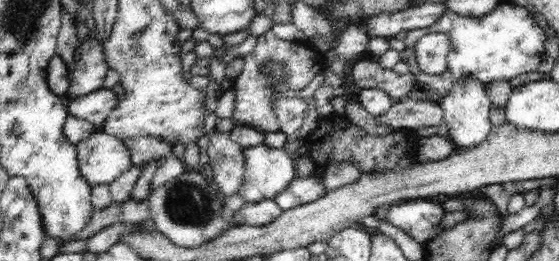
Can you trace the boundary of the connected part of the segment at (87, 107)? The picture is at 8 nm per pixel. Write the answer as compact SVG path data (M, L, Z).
M101 87L81 98L68 99L67 112L87 122L91 122L97 129L101 129L104 120L119 104L120 96L112 89Z

